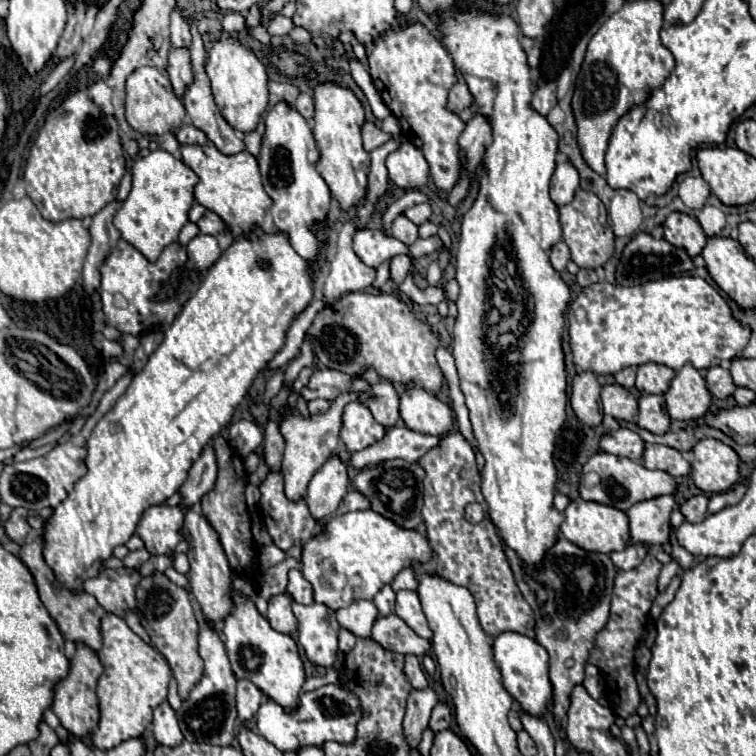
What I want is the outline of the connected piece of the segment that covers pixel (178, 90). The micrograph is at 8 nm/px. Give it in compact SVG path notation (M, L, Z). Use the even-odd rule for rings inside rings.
M172 47L168 53L168 75L174 87L174 93L182 97L184 89L192 83L192 69L190 69L190 49L188 47Z

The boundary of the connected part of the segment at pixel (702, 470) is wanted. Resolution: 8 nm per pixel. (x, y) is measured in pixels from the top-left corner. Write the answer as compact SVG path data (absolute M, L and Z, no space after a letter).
M702 439L692 447L692 479L706 493L728 491L738 479L738 455L716 439Z

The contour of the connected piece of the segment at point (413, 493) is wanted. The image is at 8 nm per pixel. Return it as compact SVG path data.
M392 459L392 461L382 461L378 465L370 465L368 469L360 469L352 479L352 489L364 493L372 511L380 513L382 517L388 517L402 529L424 529L424 519L420 517L422 495L424 495L422 481L424 481L424 469L420 469L418 463Z

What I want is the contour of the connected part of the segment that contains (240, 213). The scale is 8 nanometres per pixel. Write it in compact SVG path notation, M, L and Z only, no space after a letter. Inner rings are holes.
M206 143L202 147L182 145L180 153L184 165L188 165L200 177L198 185L194 187L196 201L206 209L218 213L234 235L250 233L252 227L256 227L262 221L264 211L270 207L270 197L262 187L258 163L250 153L242 151L236 155L224 155L212 143Z

